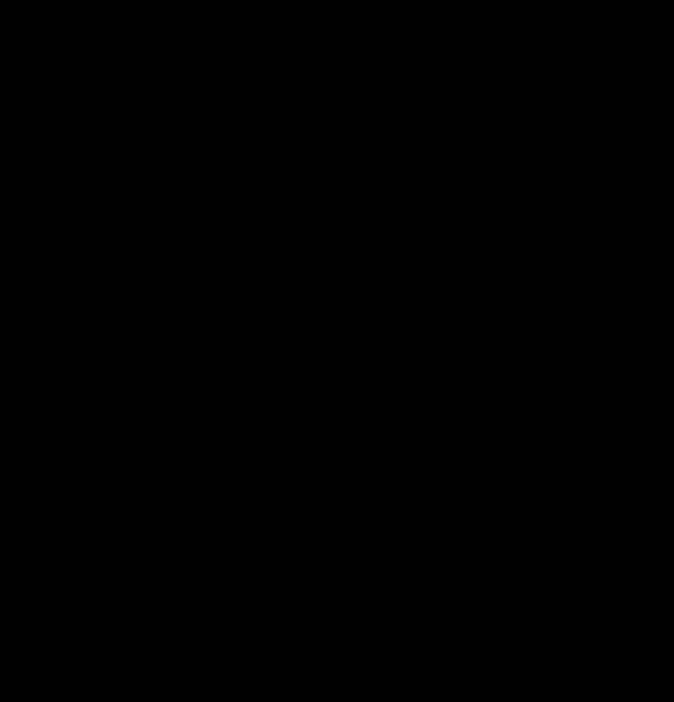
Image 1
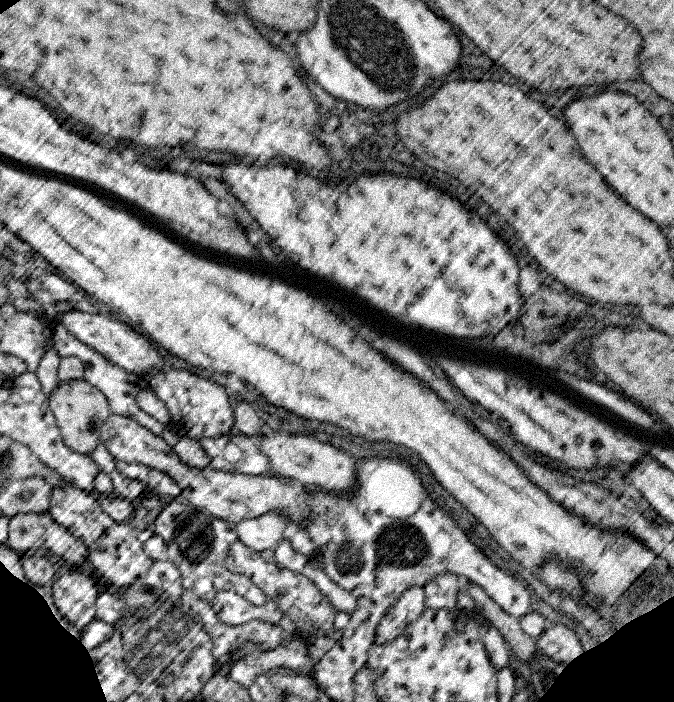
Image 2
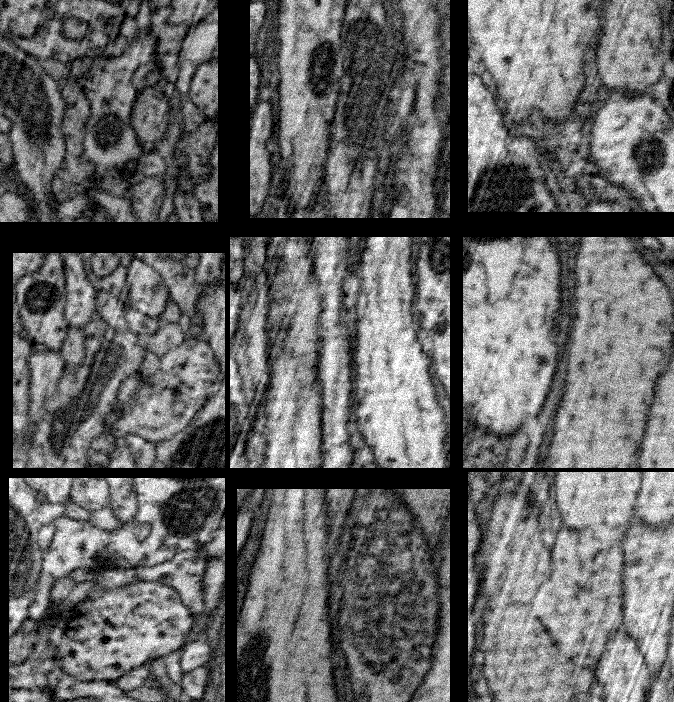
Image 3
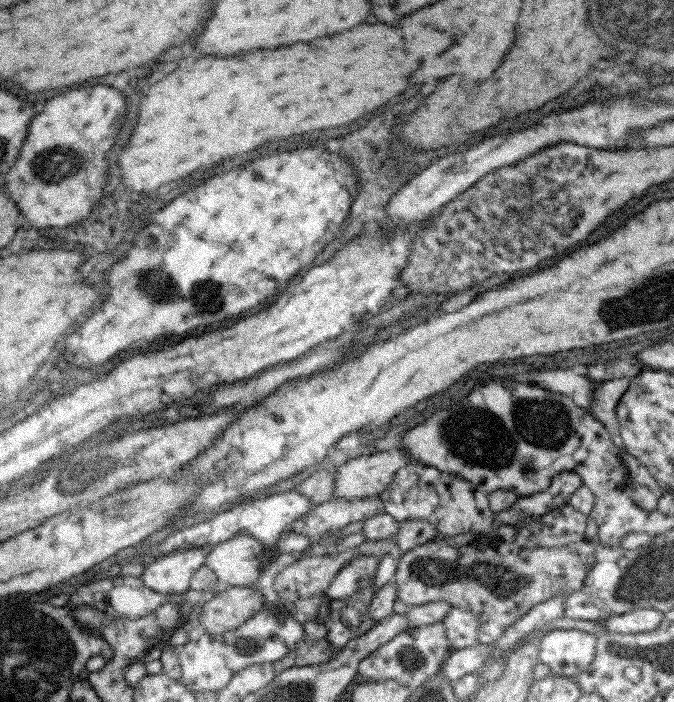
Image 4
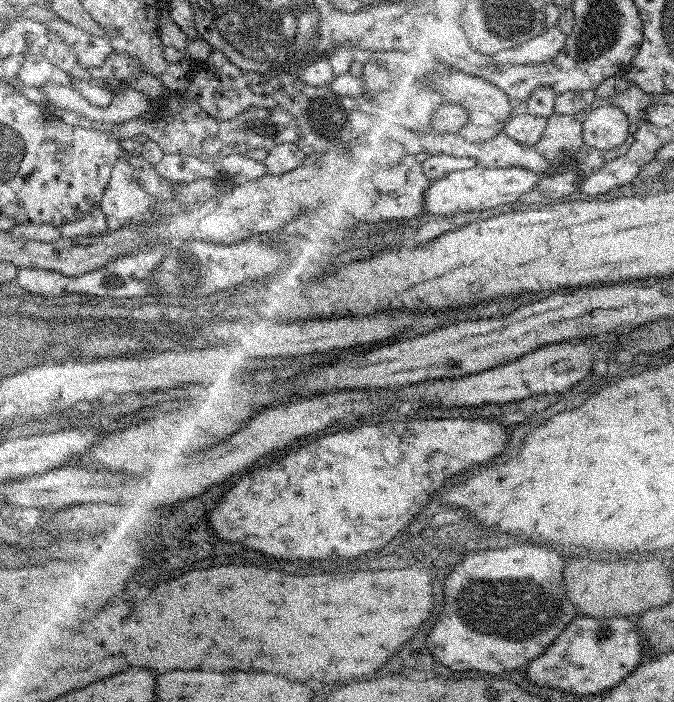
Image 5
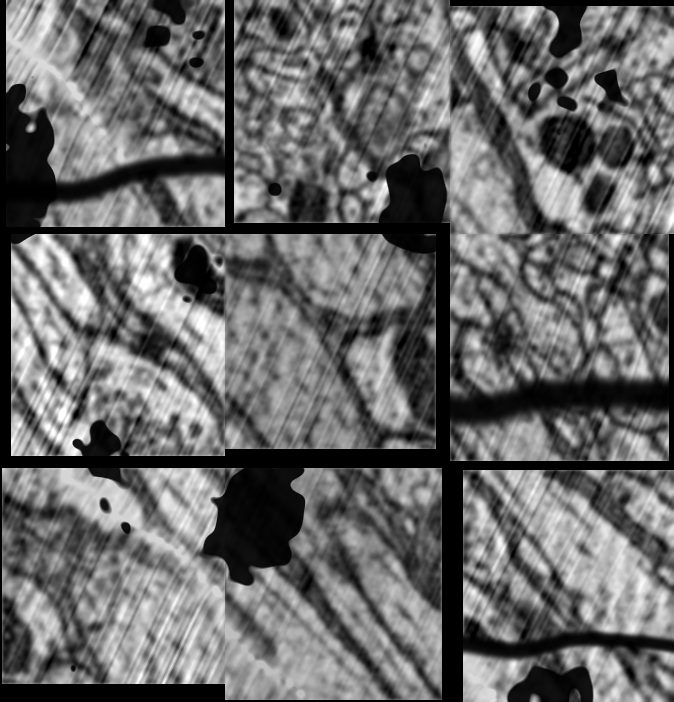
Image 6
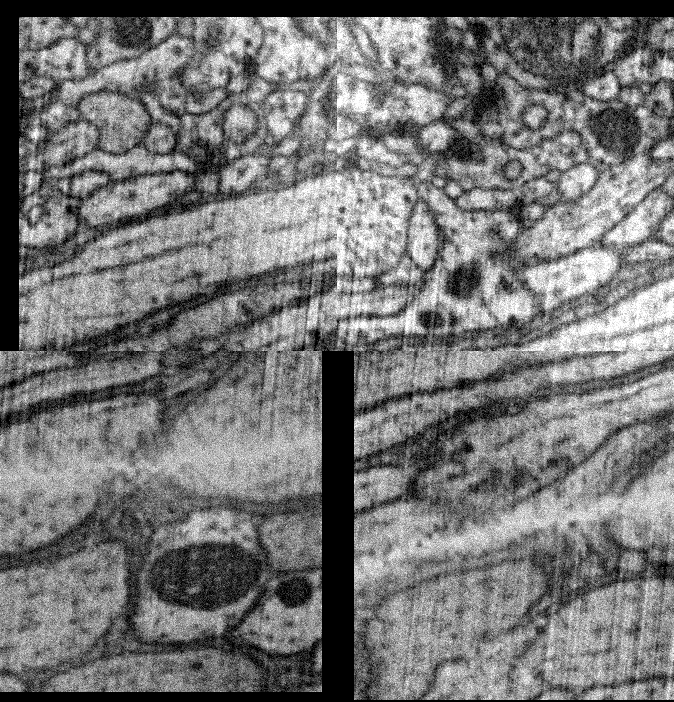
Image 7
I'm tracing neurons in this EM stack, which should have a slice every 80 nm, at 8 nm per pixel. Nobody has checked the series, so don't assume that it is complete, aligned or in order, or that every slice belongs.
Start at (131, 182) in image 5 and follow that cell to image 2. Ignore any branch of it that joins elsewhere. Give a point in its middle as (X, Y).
(409, 605)

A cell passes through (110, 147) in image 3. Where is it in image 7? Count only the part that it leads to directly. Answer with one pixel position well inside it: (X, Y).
(162, 65)

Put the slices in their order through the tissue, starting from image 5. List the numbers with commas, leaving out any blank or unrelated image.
5, 7, 2, 6, 4, 3

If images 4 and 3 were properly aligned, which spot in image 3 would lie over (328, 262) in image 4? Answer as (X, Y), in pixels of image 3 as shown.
(425, 385)

